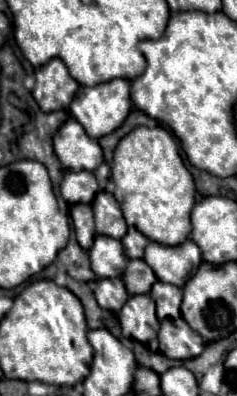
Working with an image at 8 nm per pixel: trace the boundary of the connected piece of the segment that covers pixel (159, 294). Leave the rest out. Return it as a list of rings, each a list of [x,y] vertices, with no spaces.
[[[156,282],[152,292],[152,300],[156,302],[156,316],[162,318],[178,318],[180,316],[180,302],[182,302],[182,290],[174,284]]]

